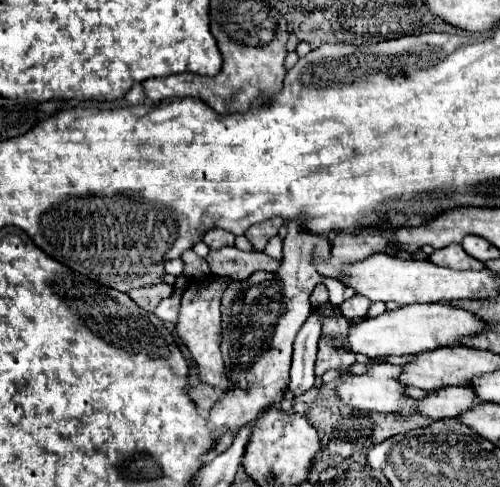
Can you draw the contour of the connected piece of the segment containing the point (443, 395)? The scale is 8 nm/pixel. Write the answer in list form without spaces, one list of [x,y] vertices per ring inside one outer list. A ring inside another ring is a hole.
[[[445,386],[427,392],[427,396],[417,404],[417,412],[433,420],[443,420],[443,418],[455,418],[461,412],[465,412],[465,408],[471,408],[475,404],[479,404],[479,400],[471,396],[471,388]]]

